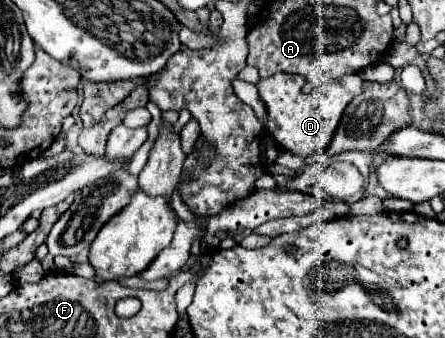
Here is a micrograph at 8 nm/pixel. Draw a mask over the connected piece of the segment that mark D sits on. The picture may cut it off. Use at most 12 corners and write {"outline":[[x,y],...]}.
{"outline":[[276,73],[256,87],[262,127],[290,153],[328,147],[364,79],[345,75],[314,93]]}

